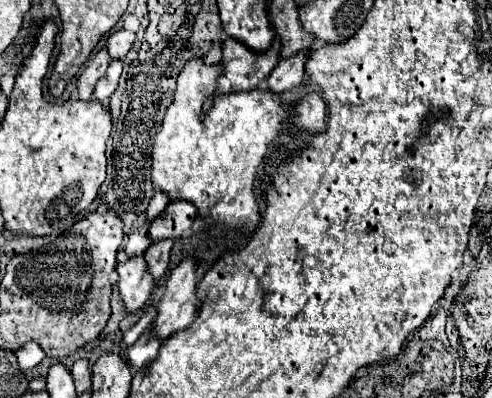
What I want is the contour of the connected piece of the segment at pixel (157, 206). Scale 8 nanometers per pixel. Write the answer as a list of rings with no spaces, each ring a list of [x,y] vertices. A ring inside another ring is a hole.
[[[156,192],[148,204],[148,212],[146,212],[146,218],[148,220],[154,220],[158,218],[158,214],[168,206],[168,196],[164,192]]]

